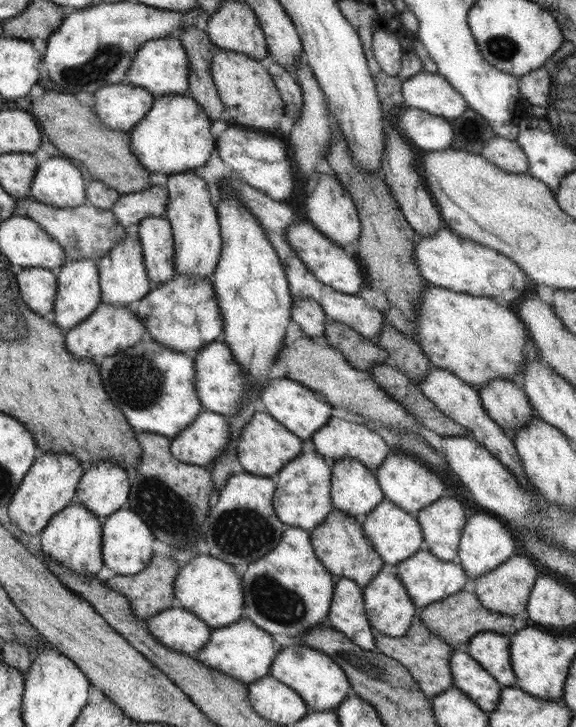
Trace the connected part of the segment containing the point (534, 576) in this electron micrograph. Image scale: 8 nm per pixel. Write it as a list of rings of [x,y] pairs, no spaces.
[[[527,555],[512,556],[508,562],[503,562],[498,568],[483,577],[474,579],[476,584],[475,593],[479,601],[483,603],[488,610],[495,611],[498,614],[508,614],[514,617],[520,616],[524,610],[527,610],[527,604],[530,600],[531,590],[538,580],[540,568]]]

